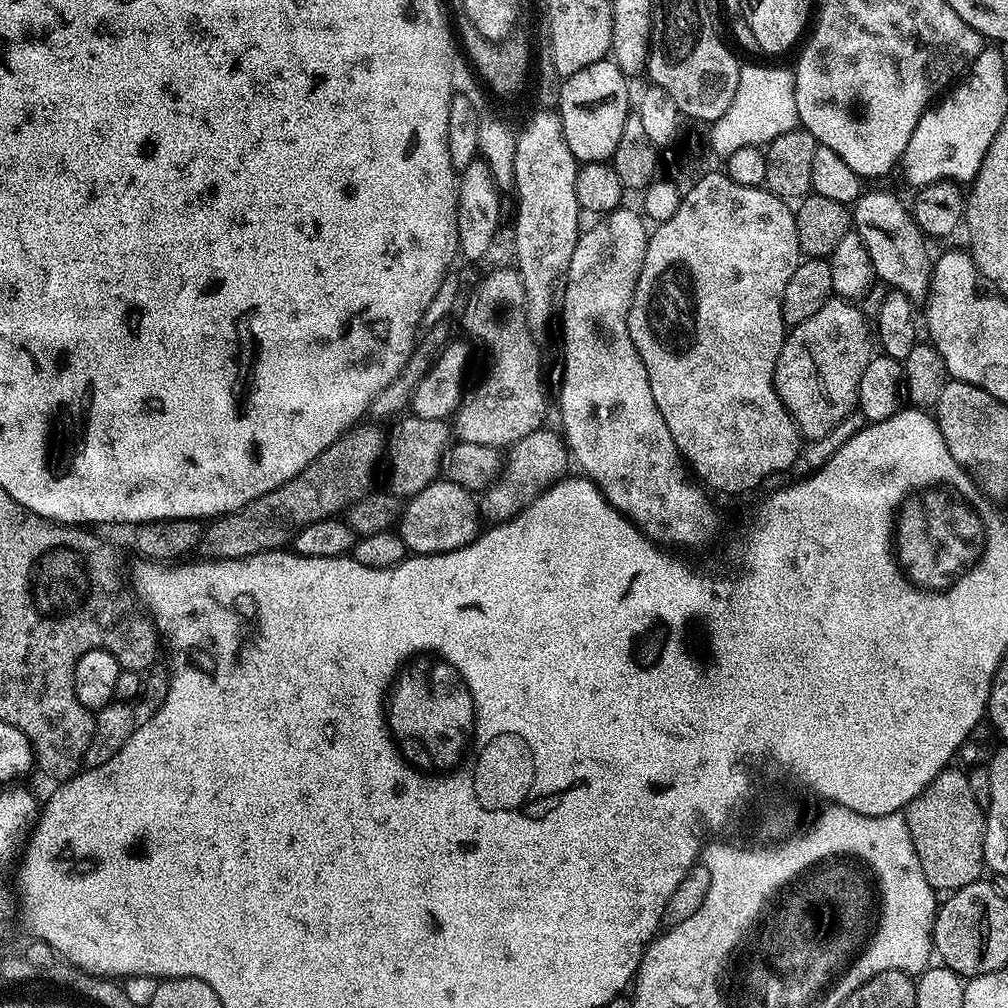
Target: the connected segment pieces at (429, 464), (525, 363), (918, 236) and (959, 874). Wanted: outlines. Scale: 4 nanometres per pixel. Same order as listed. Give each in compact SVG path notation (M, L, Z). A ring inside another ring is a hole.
M404 414L391 425L392 433L386 436L386 464L388 460L387 491L393 496L411 498L417 496L440 476L442 454L450 443L450 428L443 420L418 418ZM448 427L448 428L447 428Z
M515 267L496 268L472 293L464 304L464 328L488 351L488 373L481 384L463 393L459 408L454 413L454 432L460 440L474 442L478 446L507 449L518 438L526 438L534 430L545 427L548 416L548 388L544 385L544 360L540 357L537 333L528 324L528 303L522 278Z
M866 190L852 206L851 213L853 229L866 246L877 279L891 289L906 293L914 302L923 301L932 280L934 260L928 252L927 239L913 219L907 203L886 190Z
M949 766L938 773L934 782L930 782L918 798L908 803L906 819L918 862L922 862L922 874L926 874L926 882L930 882L937 893L951 894L985 875L986 812L979 809L978 802L974 800L967 771Z

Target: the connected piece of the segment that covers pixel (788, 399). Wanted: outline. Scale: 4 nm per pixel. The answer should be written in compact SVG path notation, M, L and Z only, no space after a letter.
M833 298L818 314L785 335L776 363L776 393L800 427L801 437L817 440L857 407L858 382L874 355L874 332L859 303Z

